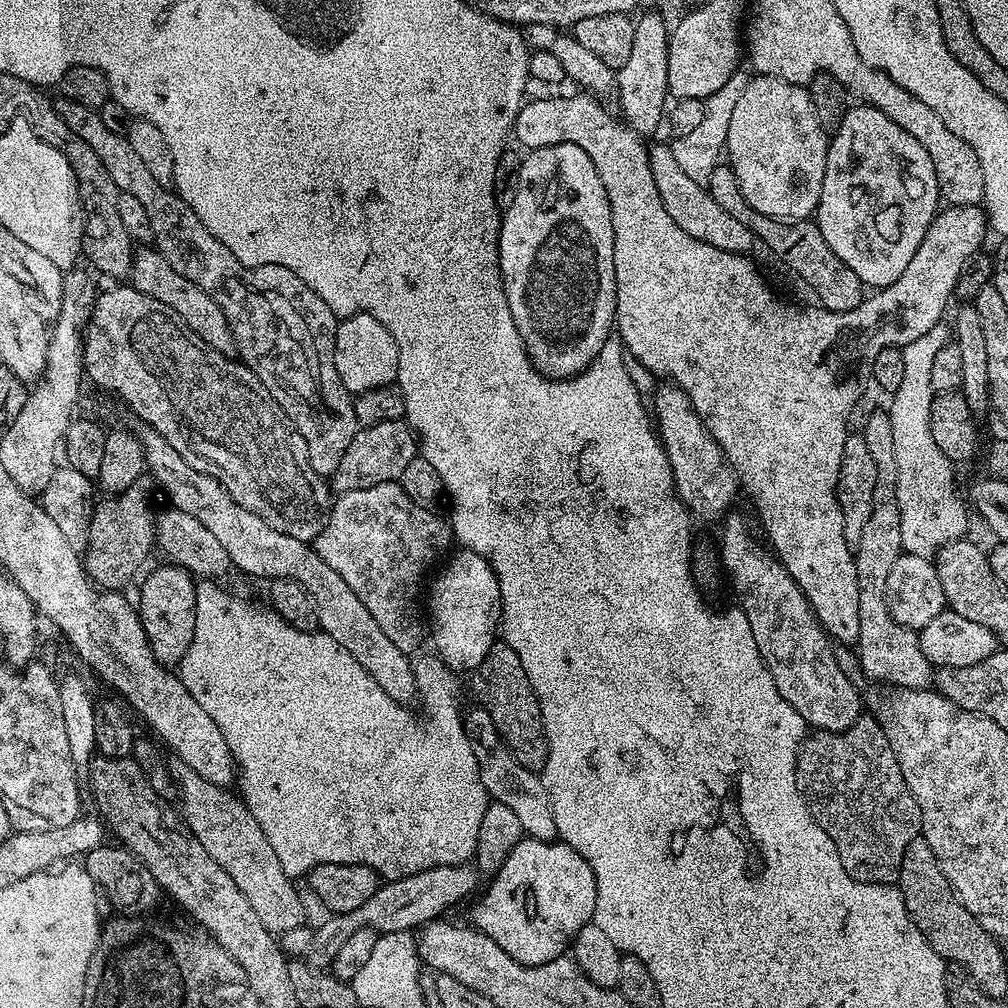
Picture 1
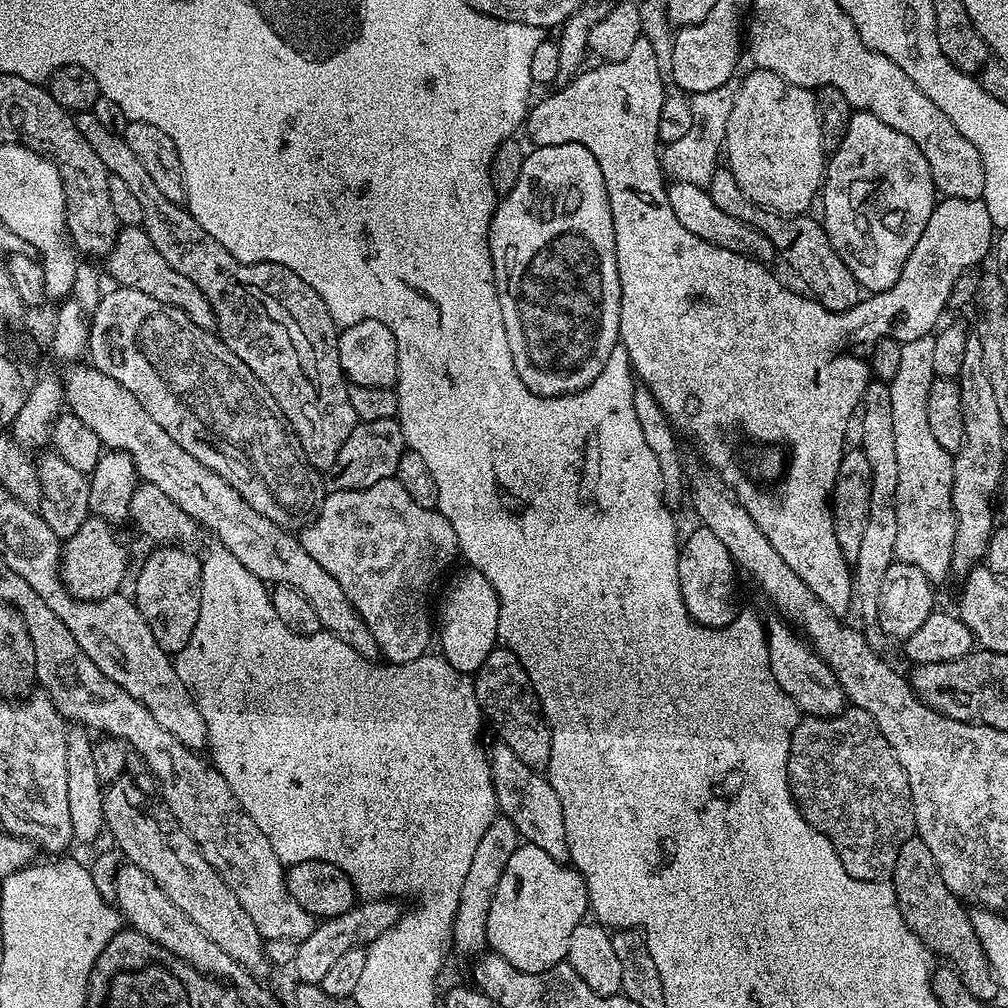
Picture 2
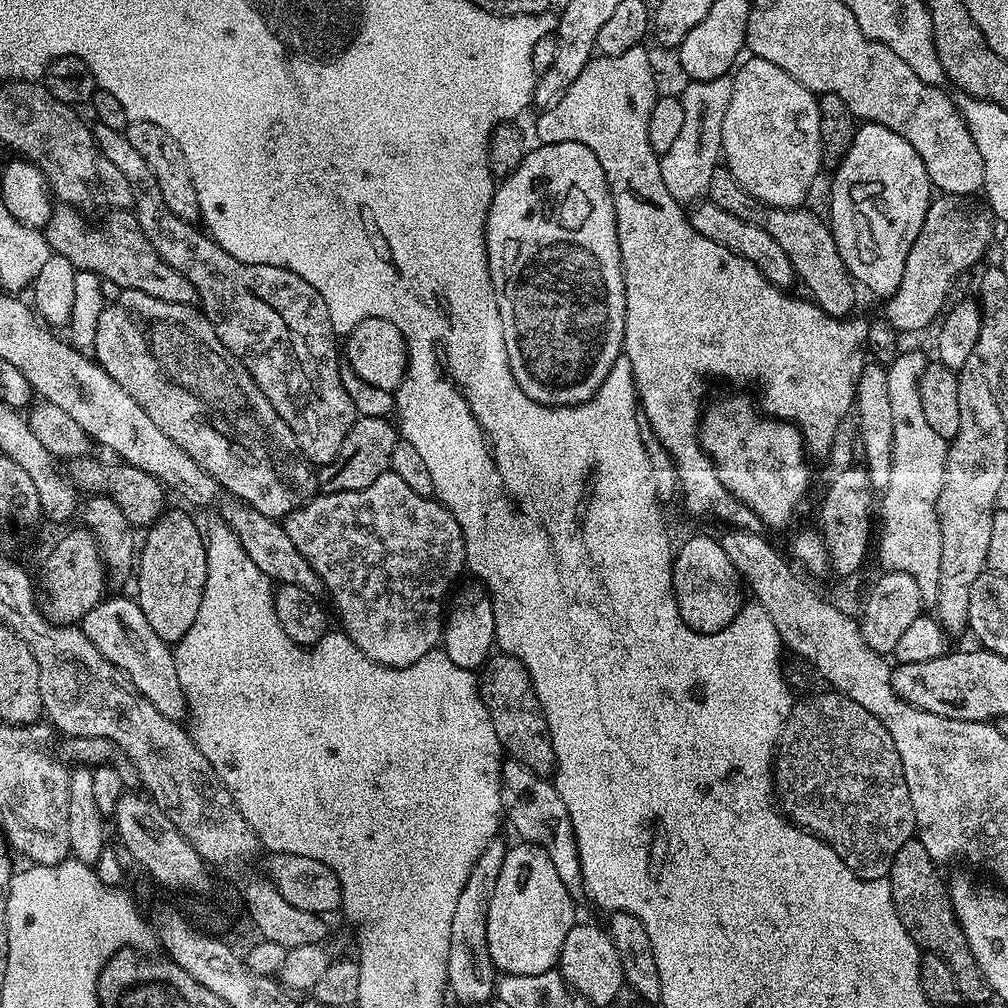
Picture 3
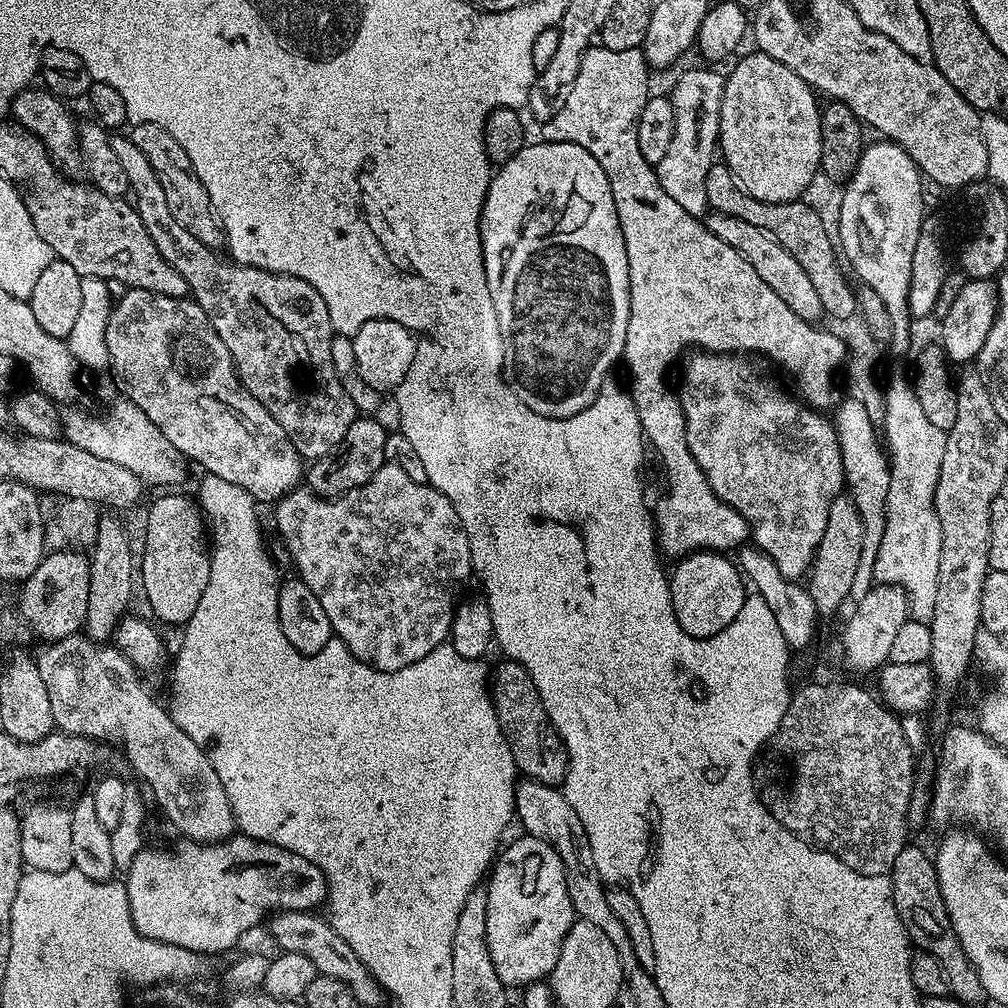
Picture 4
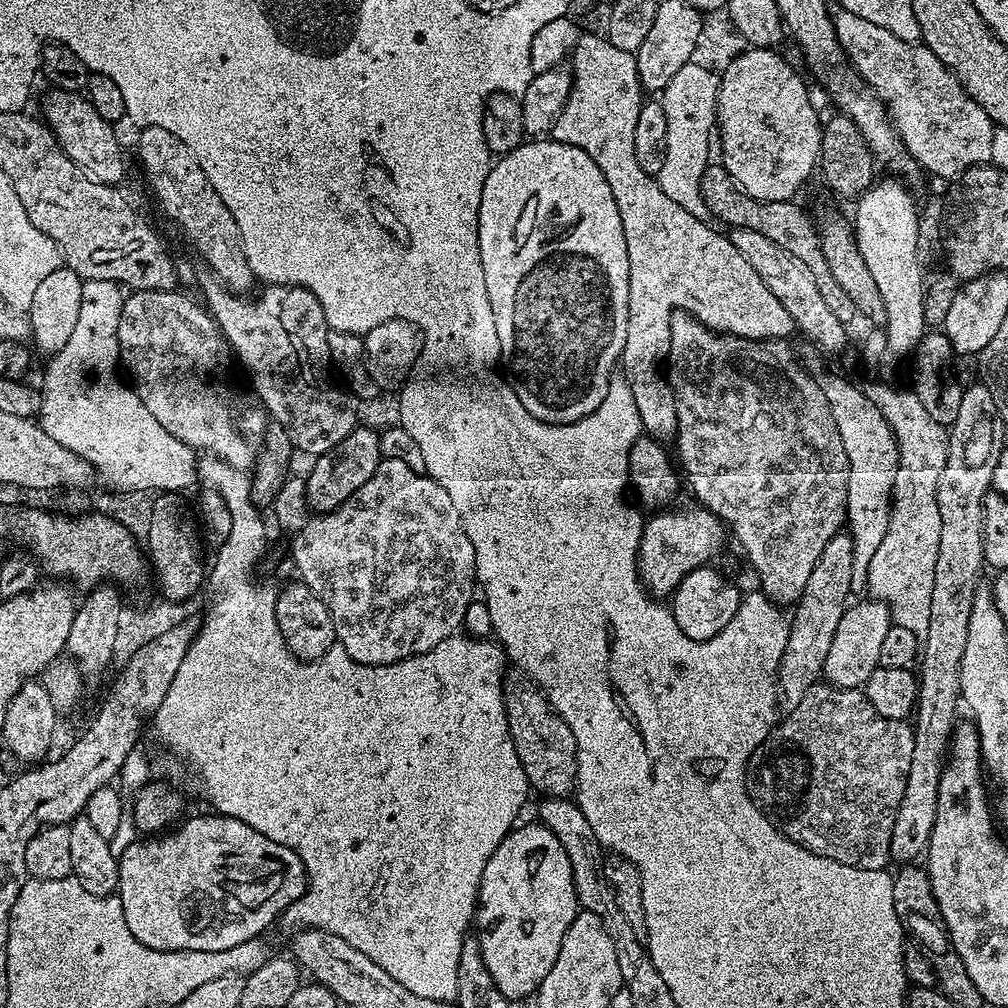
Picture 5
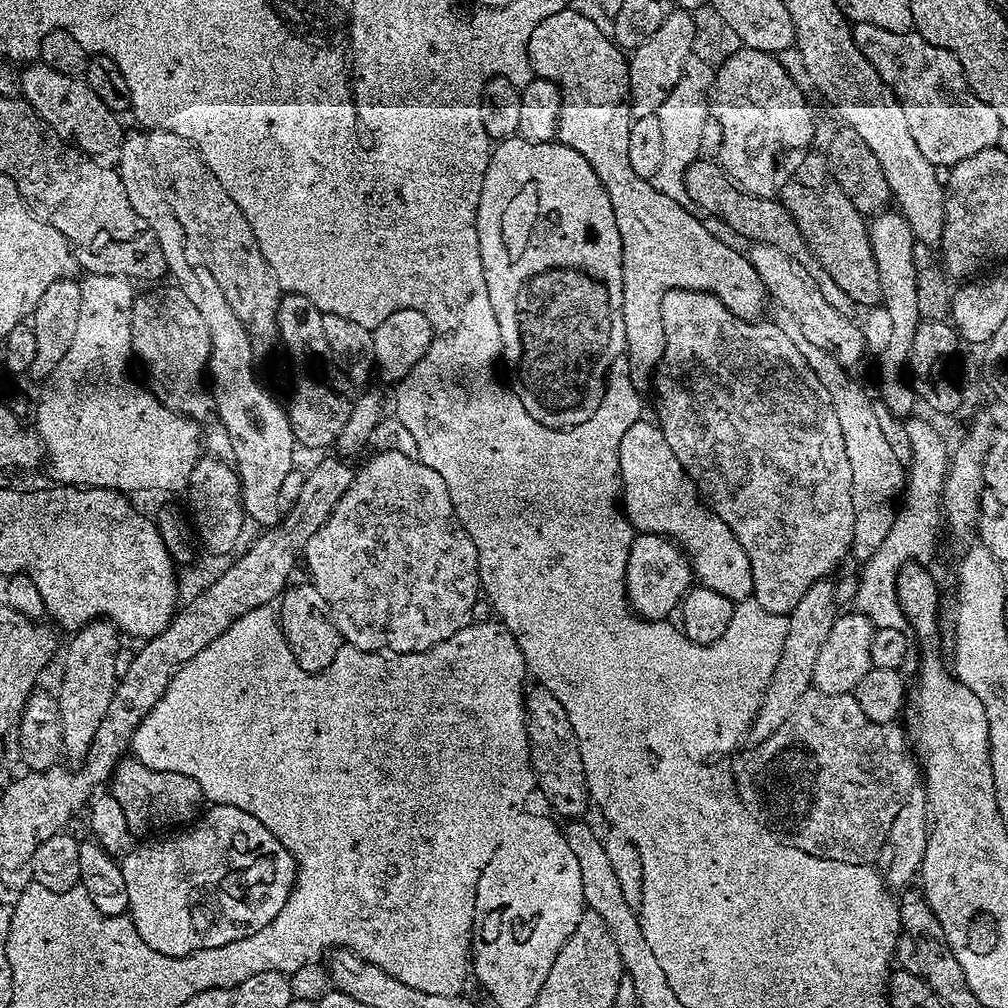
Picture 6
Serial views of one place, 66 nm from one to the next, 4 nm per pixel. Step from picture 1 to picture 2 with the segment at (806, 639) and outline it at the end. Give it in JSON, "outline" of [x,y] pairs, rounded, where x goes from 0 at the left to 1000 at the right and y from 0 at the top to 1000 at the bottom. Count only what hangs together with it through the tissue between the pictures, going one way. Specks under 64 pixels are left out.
{"outline":[[[777,614],[762,615],[762,652],[764,665],[772,681],[790,697],[798,710],[830,710],[839,701],[839,691],[831,673],[819,661],[819,657],[806,644],[806,640],[785,619]]]}

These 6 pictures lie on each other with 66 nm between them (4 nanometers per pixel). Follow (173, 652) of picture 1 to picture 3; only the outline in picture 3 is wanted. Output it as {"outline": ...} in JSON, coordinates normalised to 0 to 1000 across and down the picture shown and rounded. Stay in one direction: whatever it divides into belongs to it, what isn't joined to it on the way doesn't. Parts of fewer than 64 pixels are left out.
{"outline":[[[164,507],[163,511],[146,525],[141,543],[137,548],[137,566],[134,568],[135,588],[133,594],[135,600],[145,609],[145,617],[161,637],[168,641],[174,641],[179,634],[192,621],[196,613],[196,601],[200,601],[200,585],[204,581],[204,546],[206,541],[203,533],[198,533],[198,524],[183,508]]]}

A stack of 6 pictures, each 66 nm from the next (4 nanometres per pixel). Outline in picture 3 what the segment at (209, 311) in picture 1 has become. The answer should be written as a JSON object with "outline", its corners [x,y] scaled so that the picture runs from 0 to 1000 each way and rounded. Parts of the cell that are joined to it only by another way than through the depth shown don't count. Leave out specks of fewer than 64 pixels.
{"outline":[[[60,204],[53,209],[52,215],[49,216],[47,222],[43,223],[42,229],[53,251],[68,258],[78,269],[92,270],[94,274],[99,275],[100,279],[108,283],[109,281],[116,282],[116,287],[119,288],[125,286],[141,288],[141,292],[149,292],[149,296],[161,296],[161,300],[193,303],[195,296],[192,284],[188,284],[188,280],[181,272],[177,272],[177,268],[170,266],[157,252],[157,248],[153,248],[149,236],[141,232],[141,224],[135,219],[134,213],[127,208],[115,208],[110,213],[108,218],[101,219],[96,226],[90,226],[79,215],[82,213],[76,207],[70,204]]]}

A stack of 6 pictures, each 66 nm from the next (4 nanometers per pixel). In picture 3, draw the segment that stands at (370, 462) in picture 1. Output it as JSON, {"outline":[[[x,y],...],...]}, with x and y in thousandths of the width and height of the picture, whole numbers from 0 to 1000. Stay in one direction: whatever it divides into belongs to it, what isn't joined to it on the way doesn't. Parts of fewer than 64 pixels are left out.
{"outline":[[[354,415],[349,420],[339,443],[327,458],[316,461],[313,478],[318,489],[357,487],[365,484],[371,474],[386,467],[387,450],[391,450],[391,442],[395,436],[395,425],[385,415]]]}

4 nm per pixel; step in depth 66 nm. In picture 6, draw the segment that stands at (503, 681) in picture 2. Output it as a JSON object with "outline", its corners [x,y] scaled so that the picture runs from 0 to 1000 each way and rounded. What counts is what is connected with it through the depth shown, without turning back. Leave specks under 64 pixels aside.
{"outline":[[[535,681],[523,684],[520,691],[520,704],[526,756],[534,786],[540,789],[541,796],[549,802],[547,805],[553,811],[578,811],[578,806],[585,802],[583,777],[581,776],[581,764],[577,760],[575,737],[569,728],[569,720],[565,720],[565,708],[558,704],[558,696],[554,696],[554,692],[546,688],[546,685]]]}

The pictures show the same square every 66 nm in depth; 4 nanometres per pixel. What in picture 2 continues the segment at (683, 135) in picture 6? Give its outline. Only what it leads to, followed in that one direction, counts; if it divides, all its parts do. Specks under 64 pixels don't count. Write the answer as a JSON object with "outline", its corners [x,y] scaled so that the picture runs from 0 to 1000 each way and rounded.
{"outline":[[[724,78],[712,85],[712,89],[686,92],[685,113],[688,120],[685,130],[673,137],[673,141],[662,144],[657,151],[657,166],[668,180],[676,179],[693,187],[702,186],[704,177],[710,172],[716,159],[720,121],[724,117],[724,109],[728,109],[728,97],[733,88],[733,82]]]}

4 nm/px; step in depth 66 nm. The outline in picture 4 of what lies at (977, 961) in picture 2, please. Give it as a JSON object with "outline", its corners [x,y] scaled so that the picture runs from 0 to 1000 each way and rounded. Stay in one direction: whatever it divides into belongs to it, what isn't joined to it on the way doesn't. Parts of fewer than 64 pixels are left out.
{"outline":[[[902,836],[887,851],[887,859],[883,866],[885,870],[885,890],[887,899],[895,911],[895,915],[901,918],[902,926],[917,925],[918,933],[916,939],[931,954],[935,954],[935,962],[938,962],[938,974],[943,987],[953,992],[958,998],[977,995],[980,992],[978,978],[974,978],[974,970],[970,970],[970,962],[958,950],[958,942],[950,935],[950,931],[942,923],[929,925],[925,917],[940,917],[940,904],[935,895],[935,883],[931,879],[931,867],[929,866],[929,854],[924,848],[921,849],[911,838]]]}

